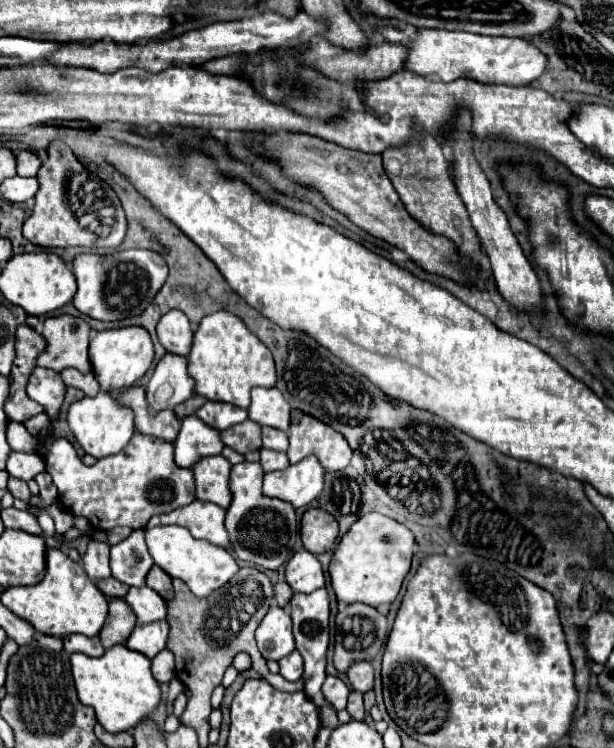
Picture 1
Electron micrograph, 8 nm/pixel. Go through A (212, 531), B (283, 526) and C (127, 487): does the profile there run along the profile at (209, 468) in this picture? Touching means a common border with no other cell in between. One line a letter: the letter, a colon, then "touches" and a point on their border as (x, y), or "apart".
A: touches (211, 502)
B: touches (230, 488)
C: touches (194, 483)

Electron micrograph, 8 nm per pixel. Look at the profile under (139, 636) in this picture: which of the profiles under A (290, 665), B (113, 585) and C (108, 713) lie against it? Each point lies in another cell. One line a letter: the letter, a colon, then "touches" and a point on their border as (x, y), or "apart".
A: apart
B: apart
C: touches (138, 651)

